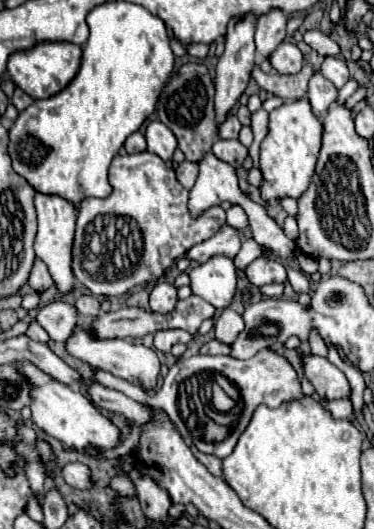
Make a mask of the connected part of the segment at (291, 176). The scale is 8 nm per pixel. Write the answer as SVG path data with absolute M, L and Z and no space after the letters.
M307 96L283 102L269 114L269 132L261 142L261 160L259 160L259 168L263 172L263 184L261 184L263 200L275 200L283 196L299 198L299 194L307 190L321 150L321 134L323 126L311 112Z

